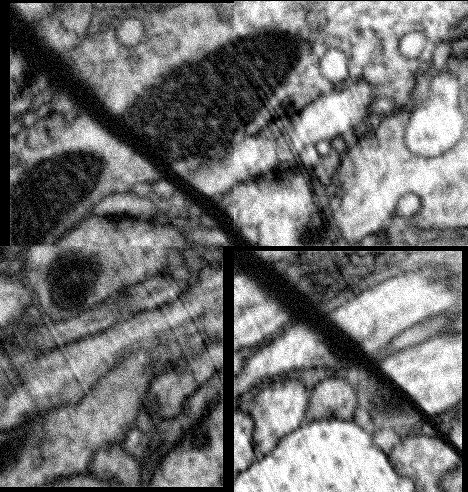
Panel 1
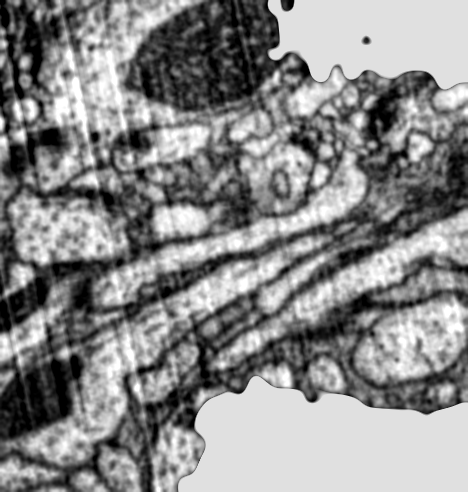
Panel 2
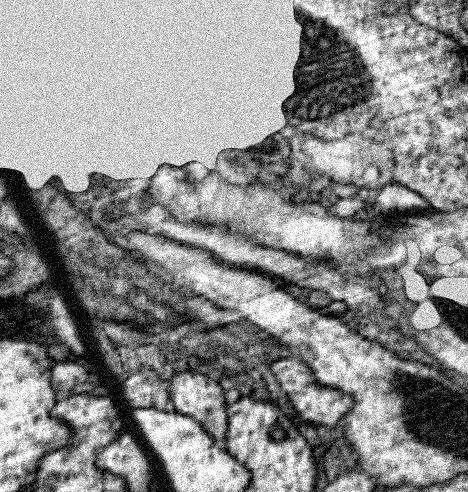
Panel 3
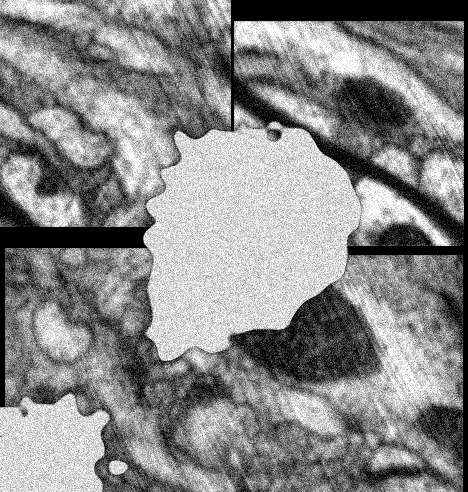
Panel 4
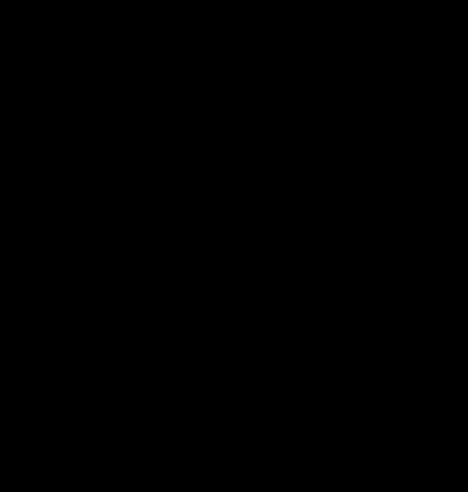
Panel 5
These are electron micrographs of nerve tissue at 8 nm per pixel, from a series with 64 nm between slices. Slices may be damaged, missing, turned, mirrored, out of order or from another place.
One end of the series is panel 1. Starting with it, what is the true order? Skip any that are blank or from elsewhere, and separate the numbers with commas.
1, 4, 2, 3

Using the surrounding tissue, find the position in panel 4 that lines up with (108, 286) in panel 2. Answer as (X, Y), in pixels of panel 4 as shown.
(145, 46)

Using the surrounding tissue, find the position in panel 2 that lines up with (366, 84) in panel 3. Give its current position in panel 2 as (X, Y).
(141, 69)

